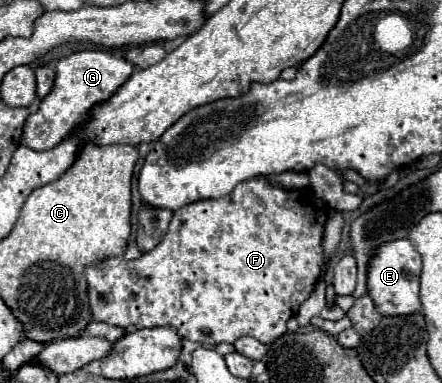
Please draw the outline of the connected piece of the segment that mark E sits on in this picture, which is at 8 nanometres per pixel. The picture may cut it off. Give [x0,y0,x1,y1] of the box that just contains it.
[368,239,422,315]

